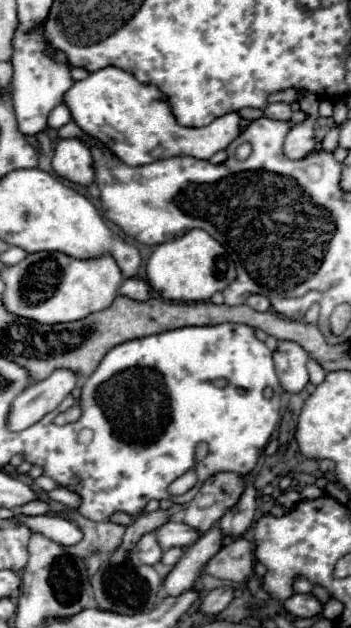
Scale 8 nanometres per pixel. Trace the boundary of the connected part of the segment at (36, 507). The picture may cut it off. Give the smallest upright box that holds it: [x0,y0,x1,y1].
[16,500,50,514]

